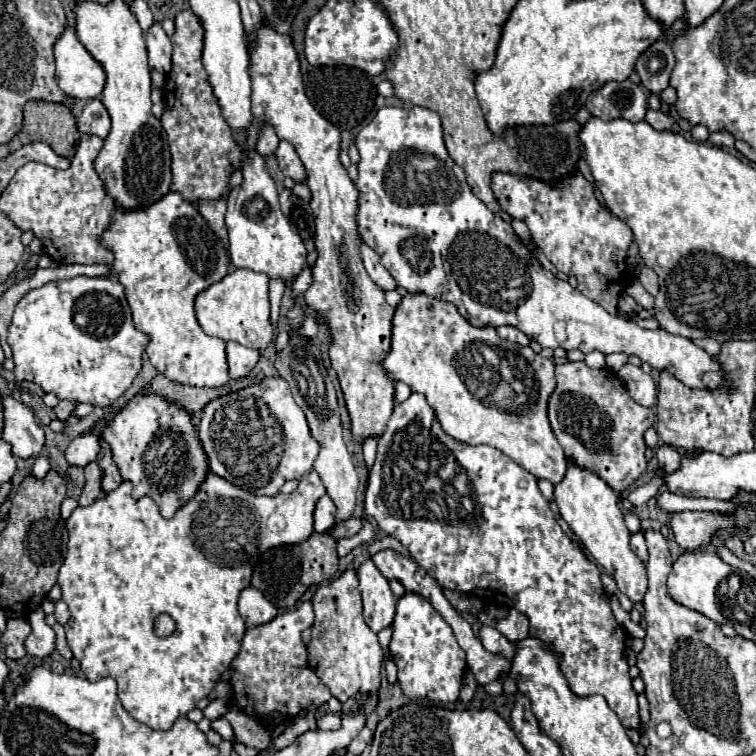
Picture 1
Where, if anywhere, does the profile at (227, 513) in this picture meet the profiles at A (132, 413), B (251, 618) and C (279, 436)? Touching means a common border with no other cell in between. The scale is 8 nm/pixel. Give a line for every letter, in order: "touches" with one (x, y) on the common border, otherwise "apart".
A: touches (156, 503)
B: touches (238, 609)
C: touches (242, 487)

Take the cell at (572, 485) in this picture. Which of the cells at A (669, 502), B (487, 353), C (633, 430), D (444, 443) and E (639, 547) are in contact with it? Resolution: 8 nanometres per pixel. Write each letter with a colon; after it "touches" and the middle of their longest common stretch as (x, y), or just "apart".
A: apart
B: touches (564, 474)
C: touches (597, 475)
D: touches (593, 560)
E: touches (634, 551)

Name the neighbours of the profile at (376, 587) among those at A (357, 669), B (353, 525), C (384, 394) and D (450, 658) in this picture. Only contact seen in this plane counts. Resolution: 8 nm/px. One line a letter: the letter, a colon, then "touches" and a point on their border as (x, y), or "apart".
A: touches (361, 605)
B: apart
C: apart
D: touches (394, 613)

